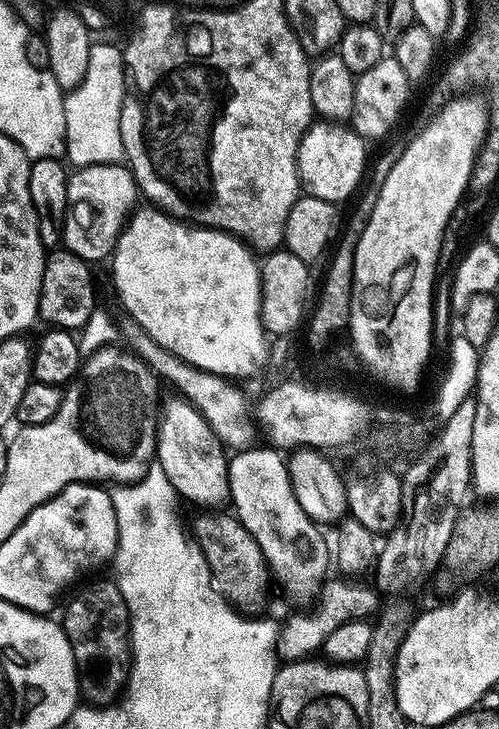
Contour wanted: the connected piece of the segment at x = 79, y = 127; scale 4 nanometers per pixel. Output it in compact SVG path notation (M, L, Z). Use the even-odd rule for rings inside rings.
M97 41L90 50L90 62L82 82L64 100L67 146L65 155L73 167L103 167L119 163L124 157L121 138L121 107L126 91L123 49Z

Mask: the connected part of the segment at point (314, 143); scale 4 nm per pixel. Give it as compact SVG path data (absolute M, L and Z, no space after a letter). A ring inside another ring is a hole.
M316 122L302 138L296 155L301 189L312 197L322 198L335 204L342 203L359 189L363 181L364 146L366 140L344 122Z

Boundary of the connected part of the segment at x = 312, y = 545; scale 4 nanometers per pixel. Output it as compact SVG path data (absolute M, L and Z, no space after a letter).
M253 446L241 449L231 455L228 462L227 482L229 501L234 504L234 515L245 530L258 542L262 550L264 560L268 563L269 571L273 577L290 592L294 592L300 598L311 599L320 590L326 575L324 576L328 562L330 566L330 546L328 546L321 534L323 532L315 522L302 510L294 490L285 457L273 447L260 448Z

